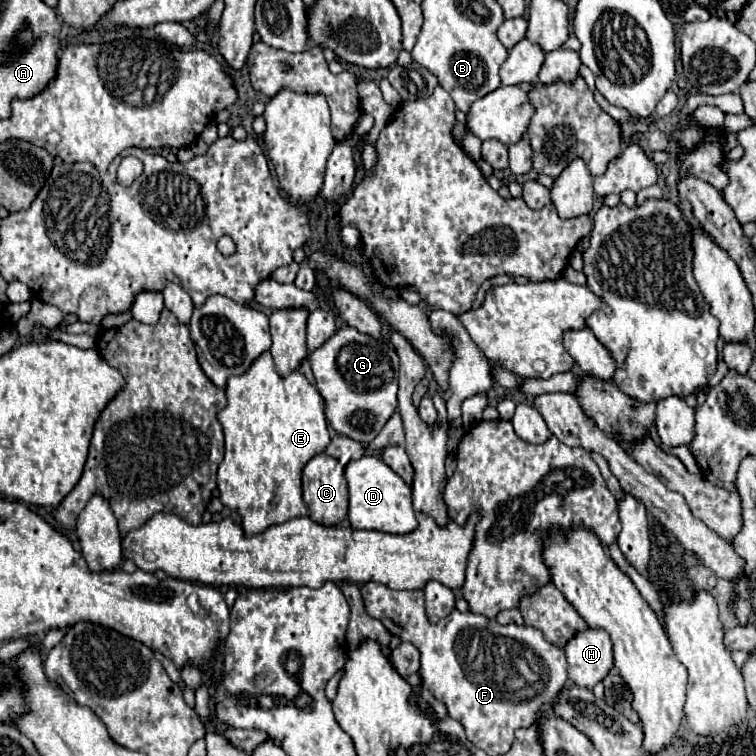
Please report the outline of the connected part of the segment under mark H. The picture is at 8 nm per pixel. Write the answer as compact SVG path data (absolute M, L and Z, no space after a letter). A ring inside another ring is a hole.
M604 629L578 631L566 645L568 677L578 687L592 689L612 669L612 641Z

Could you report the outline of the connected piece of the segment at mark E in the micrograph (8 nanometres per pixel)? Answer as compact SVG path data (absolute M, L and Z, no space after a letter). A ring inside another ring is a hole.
M266 351L244 375L228 379L226 397L228 405L218 413L226 437L224 461L218 466L216 475L220 501L242 517L242 529L246 537L262 533L264 529L284 523L292 517L306 517L308 507L302 501L300 481L302 469L312 457L324 453L330 443L330 433L324 417L324 399L320 397L318 389L310 385L300 371L294 371L282 379L274 369L270 351Z

